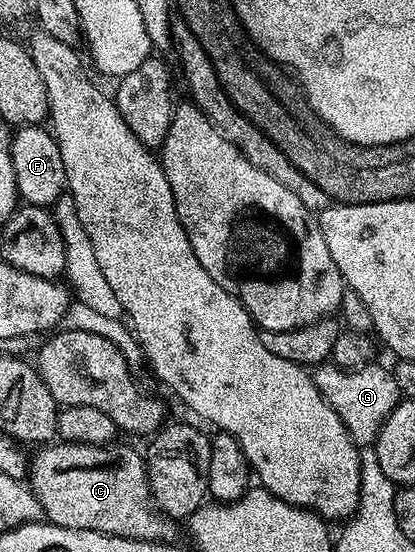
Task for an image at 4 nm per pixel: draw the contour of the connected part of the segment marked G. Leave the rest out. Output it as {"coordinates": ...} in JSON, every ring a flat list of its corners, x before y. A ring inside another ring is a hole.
{"coordinates":[[326,362,312,373,317,389,323,398,339,414,343,426,358,446,369,446,376,441,383,422,399,402,397,383,388,367,377,368,376,363,366,368,339,368,332,362]]}

